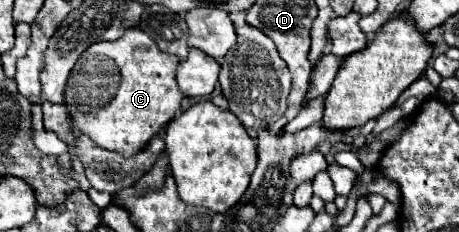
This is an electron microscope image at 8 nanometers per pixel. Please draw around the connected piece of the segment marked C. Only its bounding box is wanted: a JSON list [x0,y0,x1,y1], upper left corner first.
[65,28,183,156]

